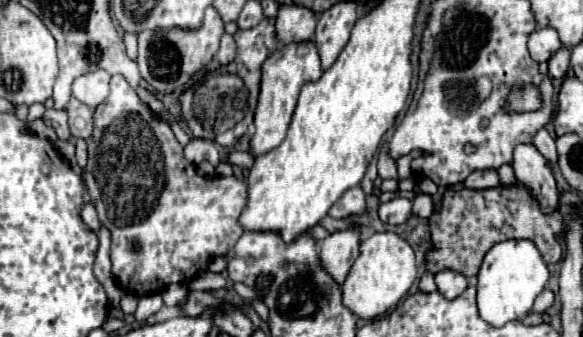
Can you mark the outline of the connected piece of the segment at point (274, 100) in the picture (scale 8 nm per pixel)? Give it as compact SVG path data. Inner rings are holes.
M299 42L299 44L285 44L279 46L261 66L261 90L259 90L259 100L257 100L257 110L255 110L255 134L251 136L251 154L257 158L261 154L267 154L269 150L277 148L289 128L299 90L305 82L315 82L321 78L321 62L319 54L313 42Z

